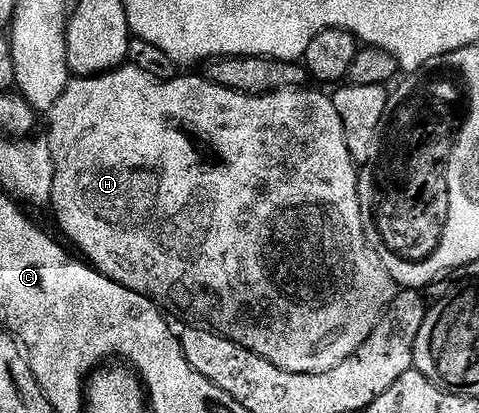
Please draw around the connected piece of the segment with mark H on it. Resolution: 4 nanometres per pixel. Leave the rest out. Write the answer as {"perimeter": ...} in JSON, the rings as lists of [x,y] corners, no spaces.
{"perimeter":[[[124,64],[119,69],[109,74],[99,74],[96,78],[75,78],[68,81],[61,100],[57,100],[55,107],[50,110],[49,118],[51,118],[49,145],[53,156],[53,168],[55,169],[53,172],[53,196],[51,197],[49,210],[50,213],[55,213],[55,222],[59,225],[60,232],[68,238],[66,241],[96,270],[100,270],[105,277],[112,278],[117,284],[124,286],[126,290],[131,290],[134,294],[138,294],[140,298],[148,303],[154,304],[164,311],[167,309],[171,314],[187,314],[191,310],[190,321],[192,323],[219,334],[222,338],[227,338],[231,342],[235,342],[241,348],[245,348],[249,352],[269,360],[269,364],[273,364],[285,372],[324,374],[333,368],[337,368],[337,364],[341,364],[346,358],[353,356],[353,352],[357,352],[357,348],[361,348],[361,344],[365,344],[365,340],[375,331],[375,325],[378,324],[379,319],[387,313],[391,303],[395,301],[397,297],[397,282],[393,277],[392,271],[388,270],[386,261],[379,258],[377,252],[373,252],[371,247],[371,240],[361,216],[359,170],[349,156],[349,148],[345,140],[345,128],[341,124],[341,116],[337,112],[334,101],[328,95],[326,98],[323,94],[314,94],[311,88],[292,88],[290,90],[279,90],[275,94],[263,94],[260,98],[253,98],[249,94],[238,94],[224,86],[217,86],[203,76],[200,76],[200,78],[180,76],[174,78],[172,82],[158,82],[149,76],[145,76],[143,72],[137,72],[137,68]]]}

